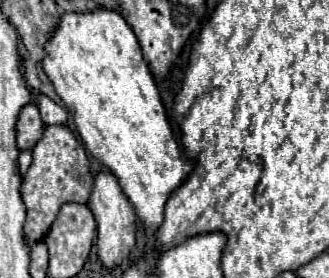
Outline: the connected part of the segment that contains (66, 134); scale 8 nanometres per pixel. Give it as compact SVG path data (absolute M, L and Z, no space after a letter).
M64 124L46 126L42 138L34 146L32 164L26 176L22 178L22 186L20 186L20 194L28 212L24 224L26 240L28 242L44 240L60 206L64 202L86 204L90 190L92 190L92 174L90 174L90 162L84 146L78 142L78 138L72 134L68 126Z

